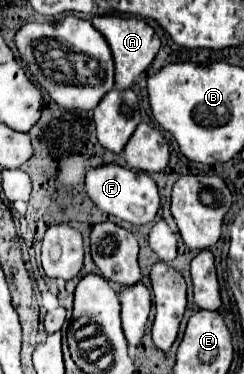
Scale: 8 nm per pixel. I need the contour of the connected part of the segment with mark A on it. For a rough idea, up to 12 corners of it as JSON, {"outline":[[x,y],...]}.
{"outline":[[94,16],[126,90],[150,66],[160,38],[140,18]]}

